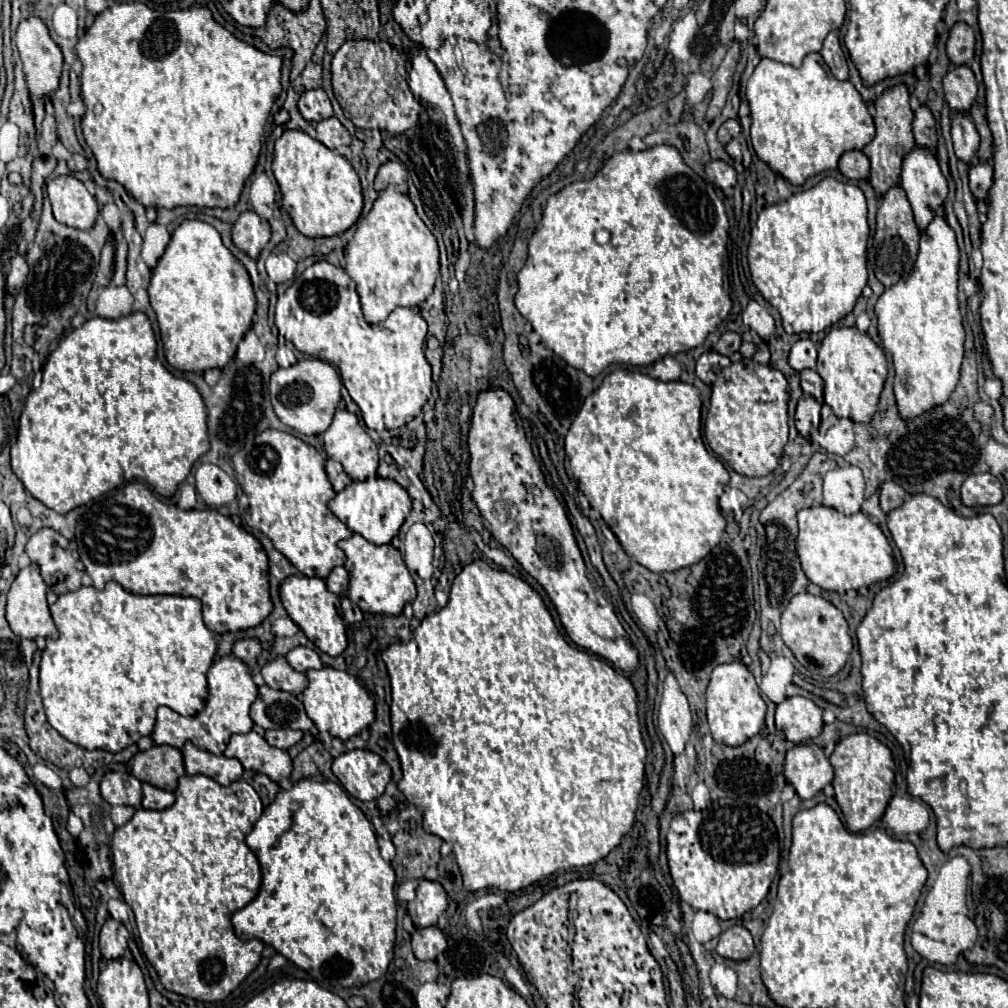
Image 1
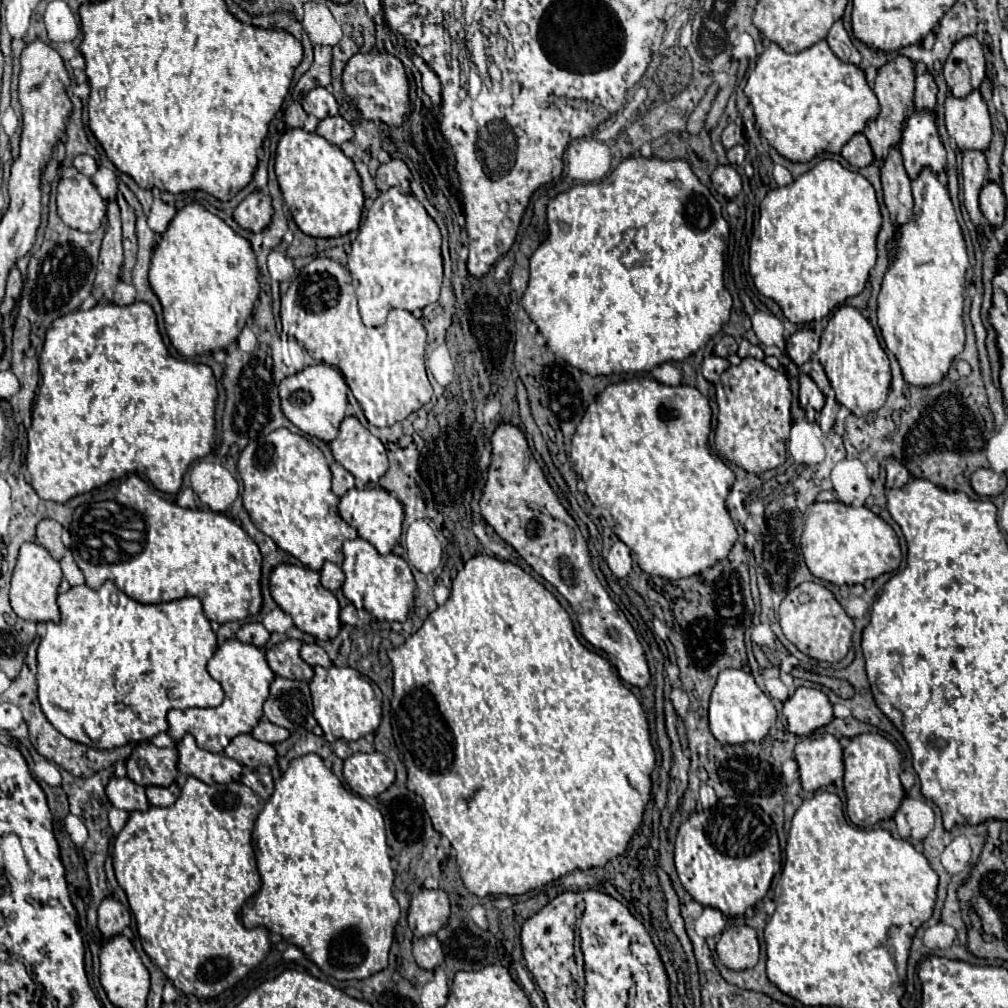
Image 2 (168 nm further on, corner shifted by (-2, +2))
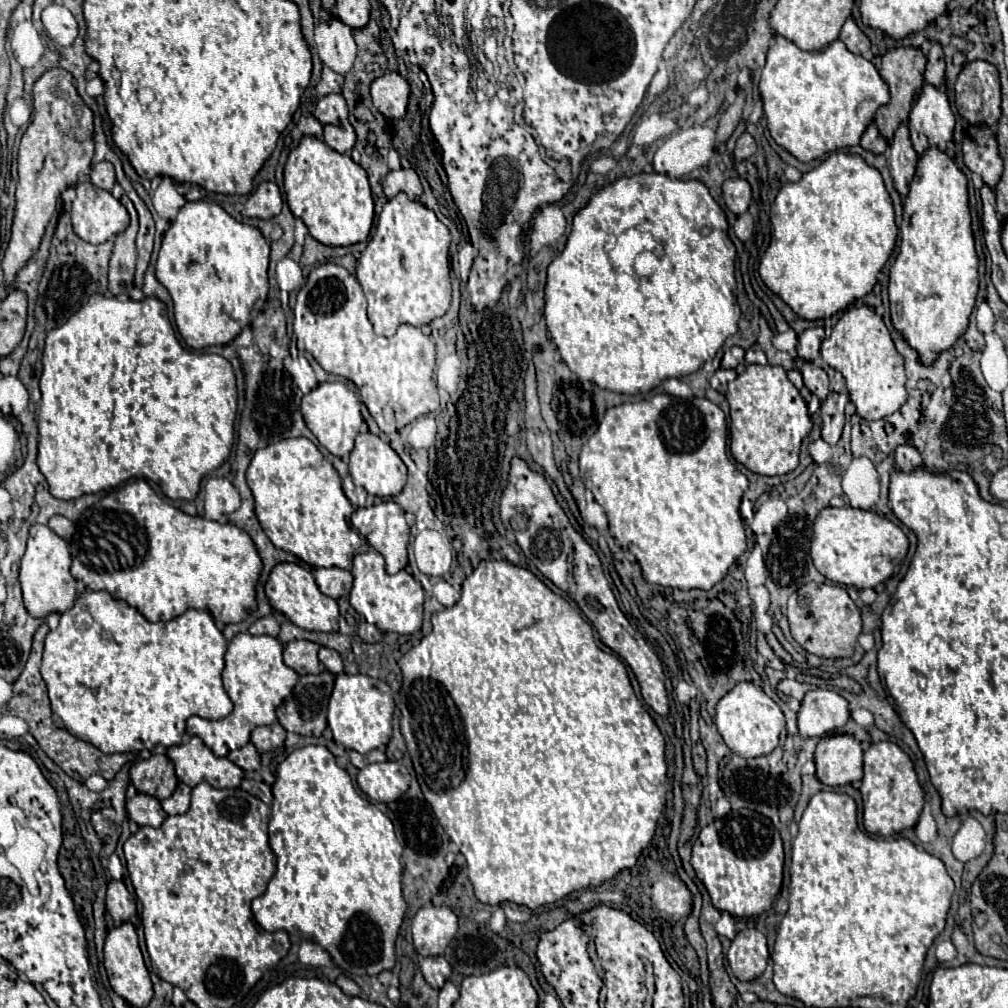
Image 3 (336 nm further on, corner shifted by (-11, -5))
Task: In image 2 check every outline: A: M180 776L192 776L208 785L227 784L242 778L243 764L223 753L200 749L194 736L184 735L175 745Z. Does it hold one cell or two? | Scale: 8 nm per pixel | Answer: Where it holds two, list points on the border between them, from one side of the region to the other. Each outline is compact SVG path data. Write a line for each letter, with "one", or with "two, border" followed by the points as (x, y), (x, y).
A: one

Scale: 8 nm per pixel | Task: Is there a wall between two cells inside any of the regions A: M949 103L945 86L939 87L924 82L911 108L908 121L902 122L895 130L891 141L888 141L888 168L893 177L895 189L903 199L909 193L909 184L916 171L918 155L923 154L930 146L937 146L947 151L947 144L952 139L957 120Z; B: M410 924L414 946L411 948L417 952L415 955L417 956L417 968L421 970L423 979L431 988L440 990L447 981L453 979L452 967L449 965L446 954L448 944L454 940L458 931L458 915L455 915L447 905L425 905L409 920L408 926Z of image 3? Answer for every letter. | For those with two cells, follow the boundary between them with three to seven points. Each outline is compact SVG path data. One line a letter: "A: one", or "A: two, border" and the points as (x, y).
A: two, border (908, 121), (910, 142), (917, 155)
B: two, border (445, 956), (426, 955), (417, 958)

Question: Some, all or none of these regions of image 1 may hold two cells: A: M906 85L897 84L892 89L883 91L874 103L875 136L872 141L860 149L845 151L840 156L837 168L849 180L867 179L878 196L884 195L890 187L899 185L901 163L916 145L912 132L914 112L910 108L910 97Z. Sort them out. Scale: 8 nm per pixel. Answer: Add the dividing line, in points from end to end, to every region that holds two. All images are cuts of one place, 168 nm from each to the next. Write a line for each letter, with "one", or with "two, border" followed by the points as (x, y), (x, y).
A: two, border (861, 149), (869, 161), (867, 179)

